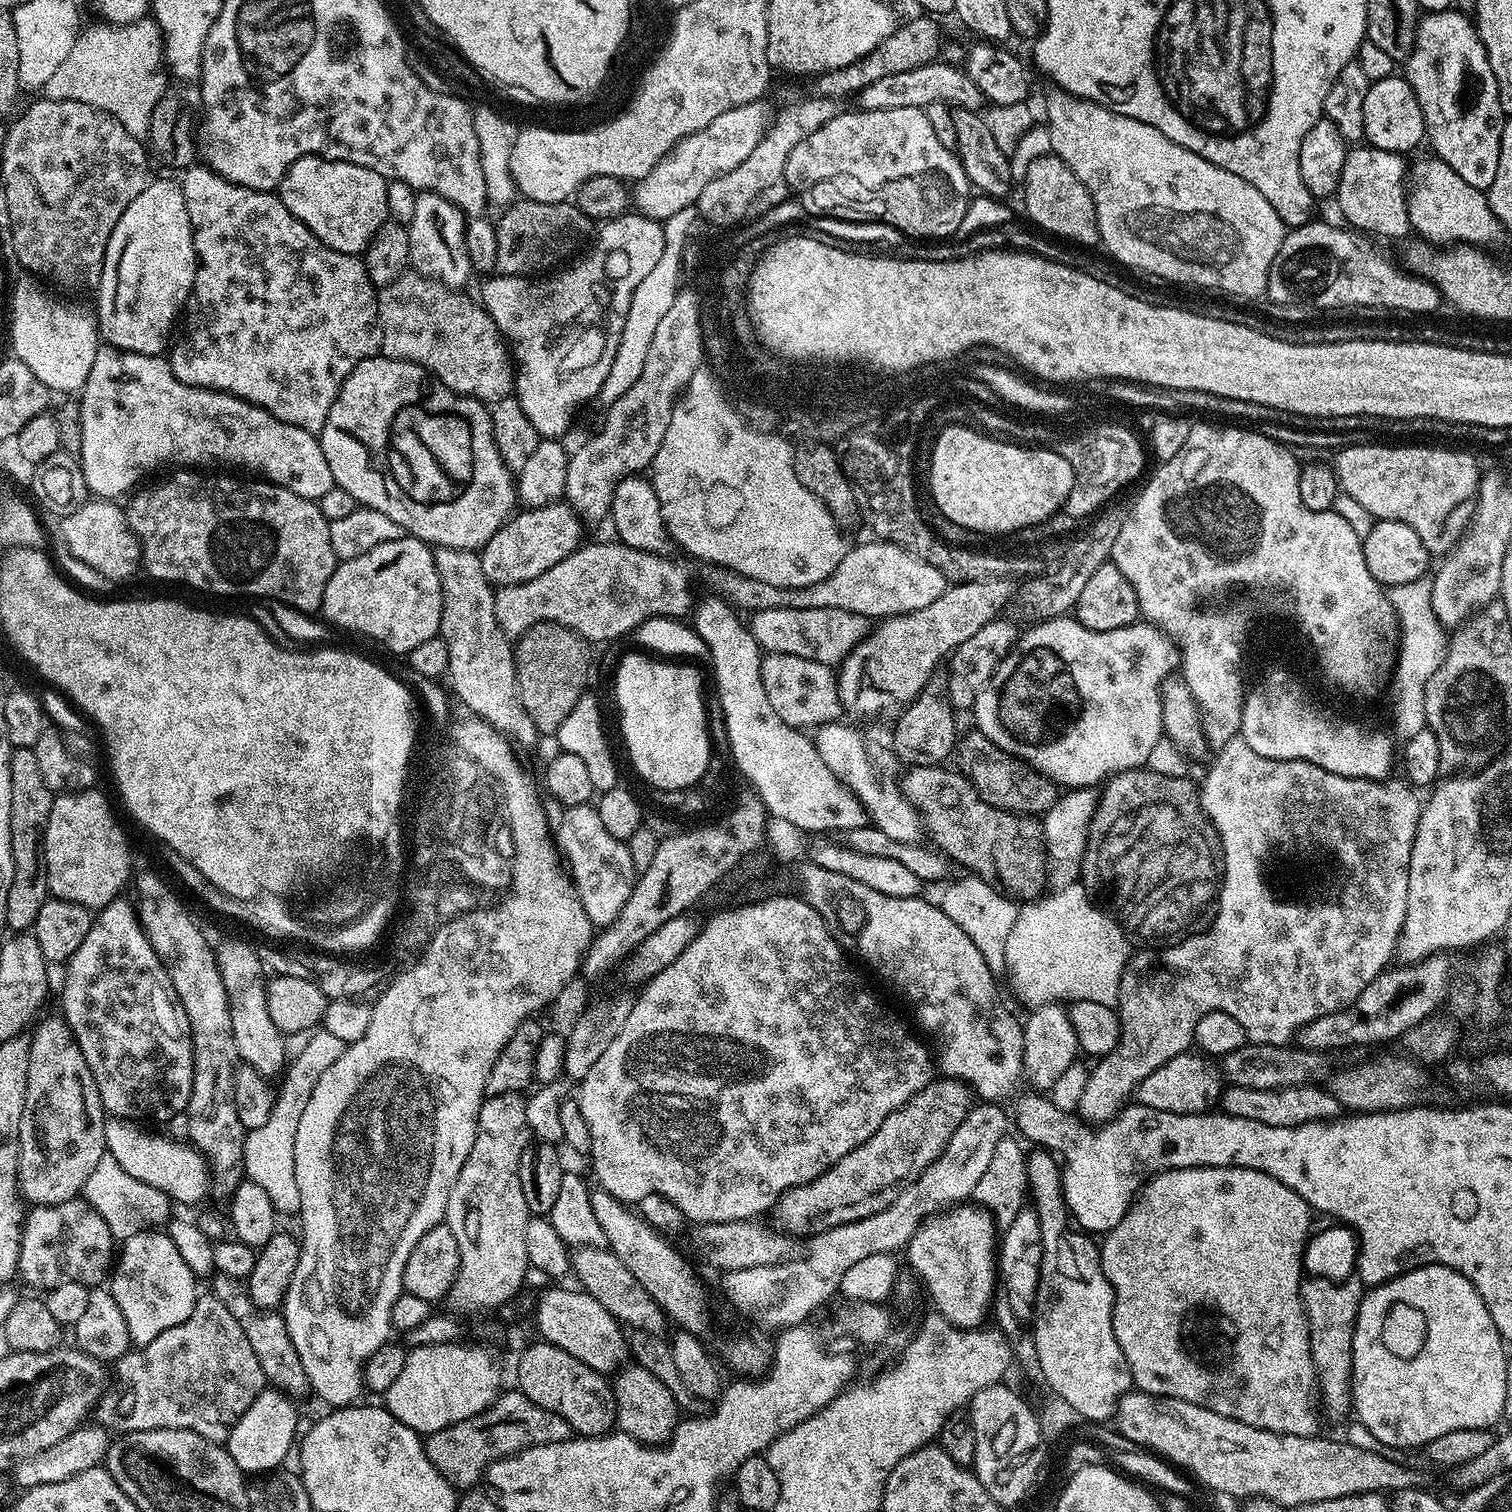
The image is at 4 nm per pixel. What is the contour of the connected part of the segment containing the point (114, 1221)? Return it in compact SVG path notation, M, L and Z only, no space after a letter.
M107 1150L98 1158L98 1166L94 1166L94 1174L86 1178L83 1199L106 1222L112 1231L113 1241L123 1242L132 1236L139 1236L159 1226L167 1225L170 1219L168 1204L170 1198L162 1190L126 1174L122 1166Z

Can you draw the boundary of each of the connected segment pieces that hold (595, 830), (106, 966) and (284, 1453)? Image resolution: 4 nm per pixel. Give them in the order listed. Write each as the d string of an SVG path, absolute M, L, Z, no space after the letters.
M591 803L564 808L562 814L560 825L554 828L555 843L587 917L597 929L606 929L626 906L638 879L634 862L630 862L630 850L625 841L614 838L602 826L602 818L598 818Z
M124 899L111 900L95 913L90 934L86 934L82 946L66 961L64 993L60 996L64 1007L62 1018L82 1050L86 1066L90 1066L100 1101L109 1117L133 1122L172 1120L187 1109L194 1082L190 1022L170 982L170 974L166 974L158 954L154 954L150 938L146 938L133 901L131 904Z
M265 1390L256 1397L256 1401L240 1415L240 1419L232 1425L226 1441L226 1451L231 1456L232 1461L237 1464L241 1472L251 1474L251 1472L260 1472L256 1474L268 1474L273 1470L279 1469L280 1464L288 1456L288 1451L293 1451L296 1436L296 1408L291 1404L289 1397L283 1391Z

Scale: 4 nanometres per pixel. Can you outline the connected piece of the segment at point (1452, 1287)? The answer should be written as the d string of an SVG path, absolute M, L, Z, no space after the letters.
M1428 1264L1425 1268L1415 1268L1412 1272L1403 1272L1401 1276L1395 1276L1392 1280L1387 1280L1385 1284L1373 1287L1371 1291L1365 1295L1363 1302L1360 1303L1360 1309L1356 1315L1356 1329L1354 1330L1354 1342L1352 1343L1352 1408L1354 1409L1355 1419L1366 1426L1366 1430L1370 1430L1370 1434L1374 1434L1374 1438L1378 1438L1378 1442L1390 1445L1391 1448L1399 1448L1407 1450L1407 1448L1423 1449L1434 1438L1442 1438L1442 1434L1450 1434L1450 1430L1466 1430L1467 1428L1486 1428L1491 1429L1492 1424L1496 1424L1502 1420L1504 1416L1503 1406L1506 1402L1506 1366L1508 1356L1504 1352L1506 1341L1501 1336L1500 1331L1494 1326L1494 1318L1490 1318L1490 1310L1482 1302L1482 1298L1478 1294L1478 1290L1474 1290L1474 1286L1462 1274L1458 1274L1452 1268L1447 1268L1441 1264Z

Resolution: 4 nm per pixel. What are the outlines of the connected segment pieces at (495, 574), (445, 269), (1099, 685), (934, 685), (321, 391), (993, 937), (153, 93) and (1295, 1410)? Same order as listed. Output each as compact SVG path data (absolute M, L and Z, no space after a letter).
M566 502L524 508L505 520L494 538L490 538L490 542L479 549L482 574L486 574L493 586L530 582L546 574L550 566L558 566L558 562L562 562L571 552L581 547L580 535L584 531L585 525Z
M420 192L414 202L414 218L407 224L408 237L410 238L410 264L421 276L428 276L446 285L447 288L463 289L464 283L474 276L474 269L470 262L470 254L466 246L464 225L466 217L458 206L454 206L446 198L433 192Z
M1075 615L1053 616L1041 619L1033 628L1019 633L1016 644L1004 656L994 670L988 684L977 694L970 709L970 716L976 719L974 728L980 731L994 744L1010 756L1023 761L1030 768L1048 777L1054 784L1065 789L1087 788L1099 785L1115 773L1146 765L1150 750L1165 735L1163 726L1163 704L1160 701L1160 687L1163 679L1174 672L1178 664L1178 649L1169 636L1164 635L1155 624L1135 622L1120 629L1090 630L1079 623Z
M939 664L930 674L921 693L905 707L895 719L896 726L890 739L892 748L897 756L921 756L919 758L928 764L938 764L948 756L952 756L958 739L956 732L956 709L952 705L948 693L951 669Z
M193 166L183 169L182 176L184 180L179 181L180 189L184 195L186 202L186 210L190 218L190 226L192 227L192 241L194 242L194 250L196 251L196 281L192 283L192 295L189 296L186 305L186 311L182 316L182 324L184 320L184 333L180 336L180 341L176 345L173 343L172 356L170 355L170 363L174 378L178 378L178 382L182 382L186 386L190 386L194 390L211 390L214 392L226 392L229 396L237 396L240 400L244 400L247 404L256 404L260 408L264 408L270 414L274 414L274 418L278 418L282 422L286 422L290 426L298 426L307 432L318 434L322 430L322 426L326 422L326 418L330 414L330 406L334 406L334 398L338 394L338 390L342 386L342 382L354 370L354 366L358 366L358 362L362 362L371 356L381 355L380 350L380 315L378 314L378 306L376 305L376 297L378 295L377 285L372 283L371 278L366 274L366 266L363 259L359 255L351 256L345 252L334 250L330 246L326 246L319 238L312 233L308 227L298 218L294 218L294 214L290 214L290 210L286 210L286 206L281 202L279 195L275 191L259 192L258 190L250 190L241 184L235 184L224 176L219 176L213 168L207 166Z
M975 876L964 877L966 878L950 885L943 892L941 900L938 900L939 905L950 920L974 942L974 946L978 947L978 952L982 954L992 975L1001 977L1006 974L1006 941L1011 927L1014 926L1019 907L1009 895L997 890L983 879Z
M147 16L133 23L109 25L94 24L73 37L70 53L54 70L53 77L44 83L43 99L52 101L74 101L93 105L96 109L118 118L134 138L147 141L150 118L162 97L168 94L170 76L164 61L164 36L155 17Z
M1170 1168L1161 1170L1151 1177L1143 1185L1138 1199L1129 1207L1128 1213L1103 1237L1100 1249L1100 1265L1110 1282L1112 1292L1116 1295L1116 1301L1112 1307L1112 1325L1114 1326L1114 1338L1118 1338L1118 1346L1122 1346L1122 1354L1130 1366L1133 1385L1141 1392L1149 1392L1155 1396L1169 1396L1178 1398L1182 1402L1190 1402L1194 1406L1202 1406L1206 1410L1214 1410L1214 1414L1222 1414L1226 1418L1234 1418L1238 1422L1246 1422L1246 1426L1258 1426L1262 1430L1270 1430L1278 1434L1294 1434L1295 1436L1315 1436L1321 1431L1320 1420L1316 1417L1316 1412L1312 1409L1312 1400L1314 1404L1314 1393L1316 1387L1316 1371L1314 1362L1310 1354L1310 1334L1308 1333L1308 1315L1304 1313L1304 1299L1300 1296L1302 1287L1302 1273L1304 1269L1304 1247L1310 1237L1308 1223L1311 1222L1313 1213L1301 1196L1294 1190L1290 1190L1280 1180L1270 1178L1270 1174L1259 1172L1253 1168Z

